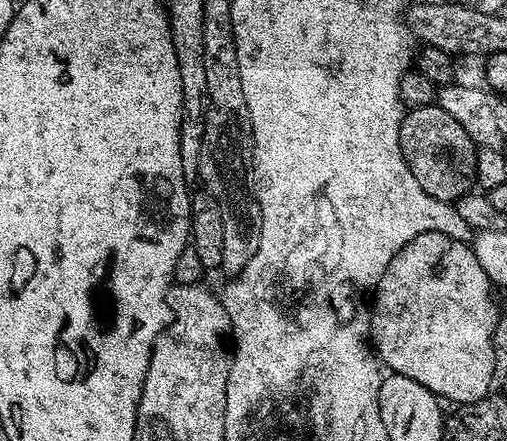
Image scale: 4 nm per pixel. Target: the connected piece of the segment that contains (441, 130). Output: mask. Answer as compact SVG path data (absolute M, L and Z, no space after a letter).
M439 103L408 109L400 120L400 136L404 139L420 137L420 149L405 148L404 158L408 161L410 171L414 171L414 179L422 183L422 191L426 191L426 195L454 203L463 193L469 192L474 177L469 170L468 173L464 170L465 142L461 139L466 138L466 130L458 124L454 115L447 113Z

